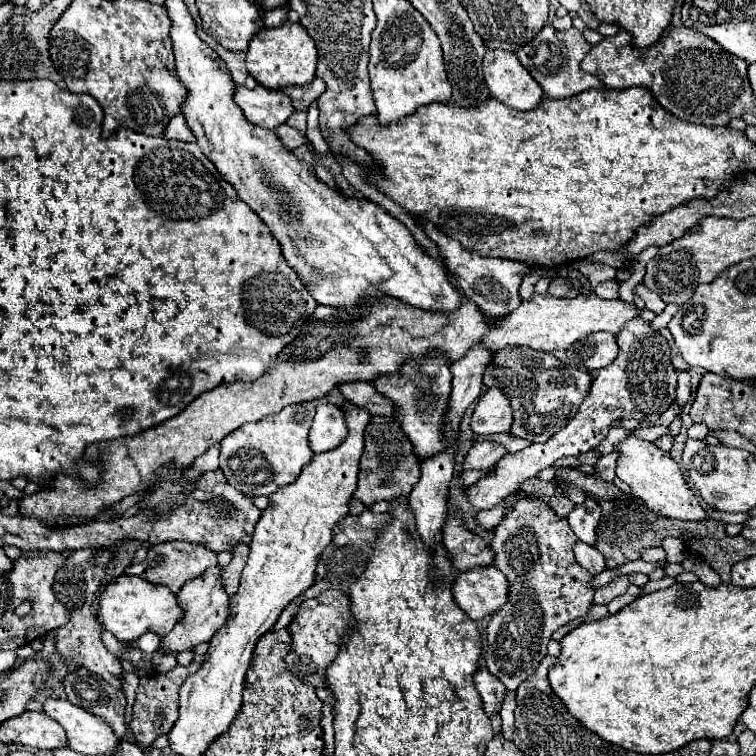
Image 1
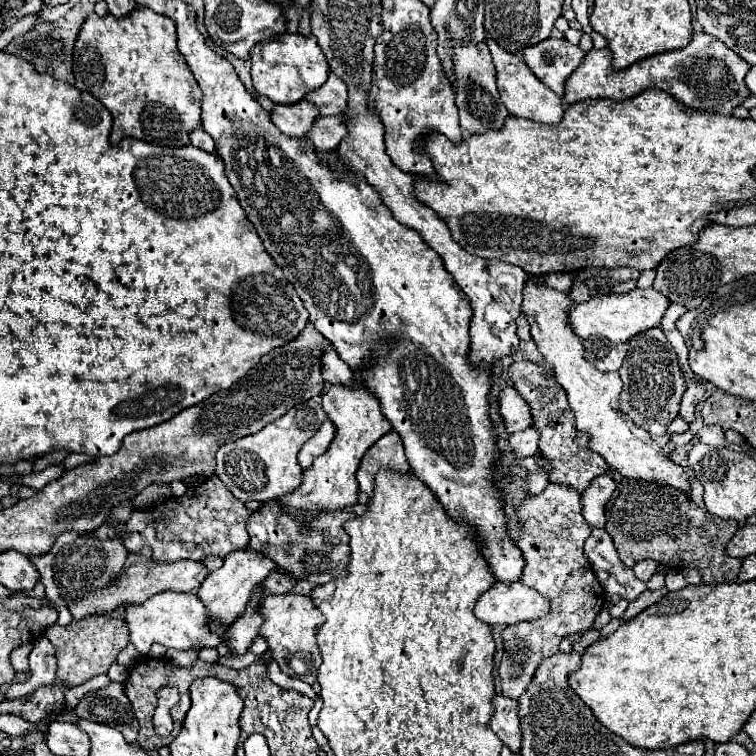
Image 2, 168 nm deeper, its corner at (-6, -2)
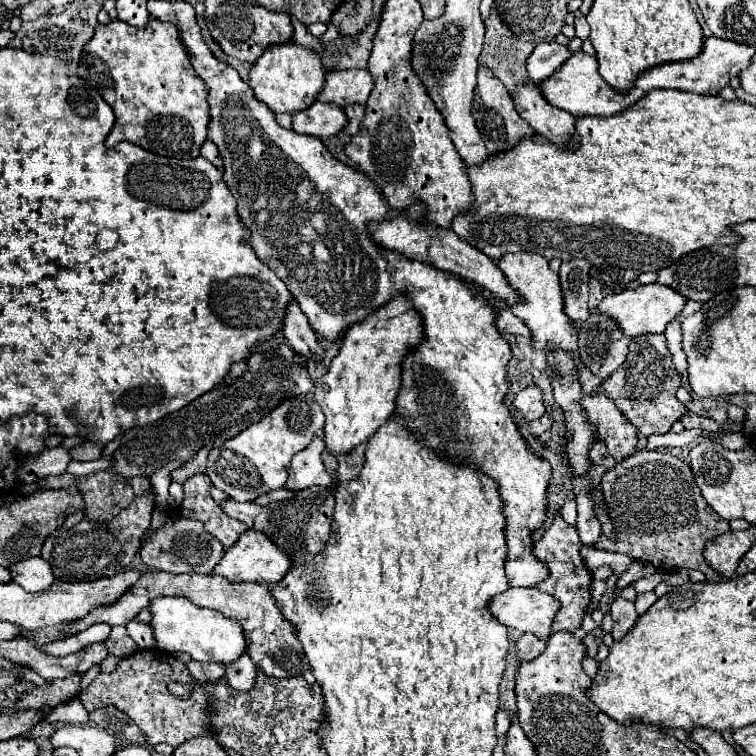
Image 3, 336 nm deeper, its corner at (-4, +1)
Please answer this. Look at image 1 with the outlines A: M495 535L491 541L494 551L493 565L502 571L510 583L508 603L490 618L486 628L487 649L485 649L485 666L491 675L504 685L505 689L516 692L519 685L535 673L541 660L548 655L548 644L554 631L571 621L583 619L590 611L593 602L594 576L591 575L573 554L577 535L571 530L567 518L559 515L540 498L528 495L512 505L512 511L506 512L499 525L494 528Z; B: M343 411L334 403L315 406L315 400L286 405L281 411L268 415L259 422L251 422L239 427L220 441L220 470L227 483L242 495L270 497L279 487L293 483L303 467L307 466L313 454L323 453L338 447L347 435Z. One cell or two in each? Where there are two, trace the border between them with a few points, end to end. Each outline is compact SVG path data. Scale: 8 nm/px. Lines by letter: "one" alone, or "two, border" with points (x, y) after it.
A: one
B: two, border (316, 407), (307, 435), (309, 448), (314, 453)

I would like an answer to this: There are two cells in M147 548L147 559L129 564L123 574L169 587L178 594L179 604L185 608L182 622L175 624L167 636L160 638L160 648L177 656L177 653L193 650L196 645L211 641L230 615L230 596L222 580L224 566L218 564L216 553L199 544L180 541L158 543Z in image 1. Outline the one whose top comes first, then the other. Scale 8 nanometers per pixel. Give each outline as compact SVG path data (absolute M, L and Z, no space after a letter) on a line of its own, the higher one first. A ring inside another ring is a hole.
M165 542L155 546L147 546L149 549L147 559L129 564L125 567L123 574L144 579L154 584L161 584L169 587L173 593L178 594L185 583L191 582L213 565L217 565L217 557L214 551L207 550L206 547L195 543L186 542Z
M213 565L203 575L183 585L178 600L185 608L185 614L182 622L175 624L167 636L160 638L160 648L164 652L177 656L177 653L193 650L196 645L211 641L215 632L226 623L230 615L230 596L222 580L223 570L224 566Z

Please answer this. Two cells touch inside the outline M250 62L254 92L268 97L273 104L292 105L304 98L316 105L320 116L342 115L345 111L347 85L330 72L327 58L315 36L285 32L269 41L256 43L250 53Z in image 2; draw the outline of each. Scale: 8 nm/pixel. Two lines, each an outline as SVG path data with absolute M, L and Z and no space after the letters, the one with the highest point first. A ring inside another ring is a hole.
M283 33L269 40L256 43L250 53L251 79L254 92L260 93L273 101L276 105L292 105L303 99L306 93L313 92L327 81L329 75L329 64L322 53L321 46L317 44L315 36L301 35L301 33Z
M329 72L327 81L313 92L306 93L304 99L316 105L320 116L342 115L348 100L347 85Z

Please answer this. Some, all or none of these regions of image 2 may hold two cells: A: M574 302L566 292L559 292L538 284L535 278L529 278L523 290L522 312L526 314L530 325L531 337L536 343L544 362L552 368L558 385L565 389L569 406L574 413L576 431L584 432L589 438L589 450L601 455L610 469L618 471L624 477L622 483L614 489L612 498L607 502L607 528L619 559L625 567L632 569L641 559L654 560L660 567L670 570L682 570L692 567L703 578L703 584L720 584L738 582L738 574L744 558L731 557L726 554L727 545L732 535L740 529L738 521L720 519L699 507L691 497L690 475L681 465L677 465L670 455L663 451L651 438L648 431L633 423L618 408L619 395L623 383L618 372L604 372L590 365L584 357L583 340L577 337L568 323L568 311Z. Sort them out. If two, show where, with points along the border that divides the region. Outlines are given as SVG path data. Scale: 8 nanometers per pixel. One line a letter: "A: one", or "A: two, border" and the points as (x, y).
A: two, border (624, 478), (646, 480), (651, 483), (673, 487), (683, 492), (689, 498)

